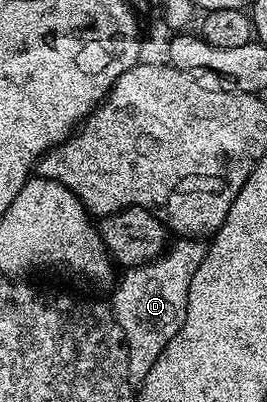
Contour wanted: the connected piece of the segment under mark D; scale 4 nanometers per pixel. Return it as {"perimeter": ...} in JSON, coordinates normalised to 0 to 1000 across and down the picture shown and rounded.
{"perimeter":[[[678,590],[596,642],[517,664],[487,664],[453,697],[434,697],[416,761],[468,831],[483,871],[483,940],[524,948],[566,928],[596,878],[625,868],[625,848],[670,828],[700,789],[700,729],[715,719],[715,689],[760,649],[772,607],[738,590]]]}

